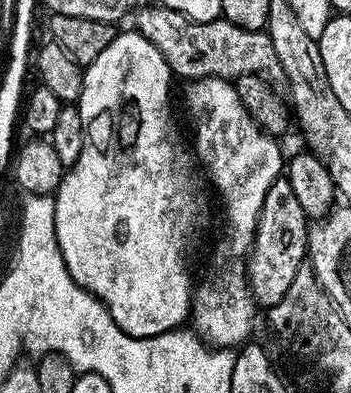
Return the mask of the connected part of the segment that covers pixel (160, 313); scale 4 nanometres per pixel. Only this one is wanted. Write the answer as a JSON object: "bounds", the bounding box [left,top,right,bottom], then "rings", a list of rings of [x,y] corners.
{"bounds":[54,32,210,338],"rings":[[[137,32],[130,34],[115,33],[112,44],[92,60],[92,64],[84,70],[84,88],[80,92],[76,103],[80,120],[83,121],[83,151],[79,158],[62,175],[62,180],[54,197],[54,219],[56,220],[56,240],[60,252],[64,256],[64,264],[76,280],[90,294],[95,294],[105,304],[112,320],[126,334],[134,338],[155,338],[157,334],[166,334],[169,330],[179,329],[182,322],[192,314],[192,281],[190,282],[190,266],[186,263],[186,257],[190,254],[190,241],[194,238],[194,229],[206,218],[210,210],[210,202],[206,199],[208,182],[200,169],[199,163],[192,160],[192,150],[189,145],[182,143],[178,135],[178,126],[170,119],[170,81],[172,75],[170,66],[160,56],[156,44],[152,44],[144,35]]]}

